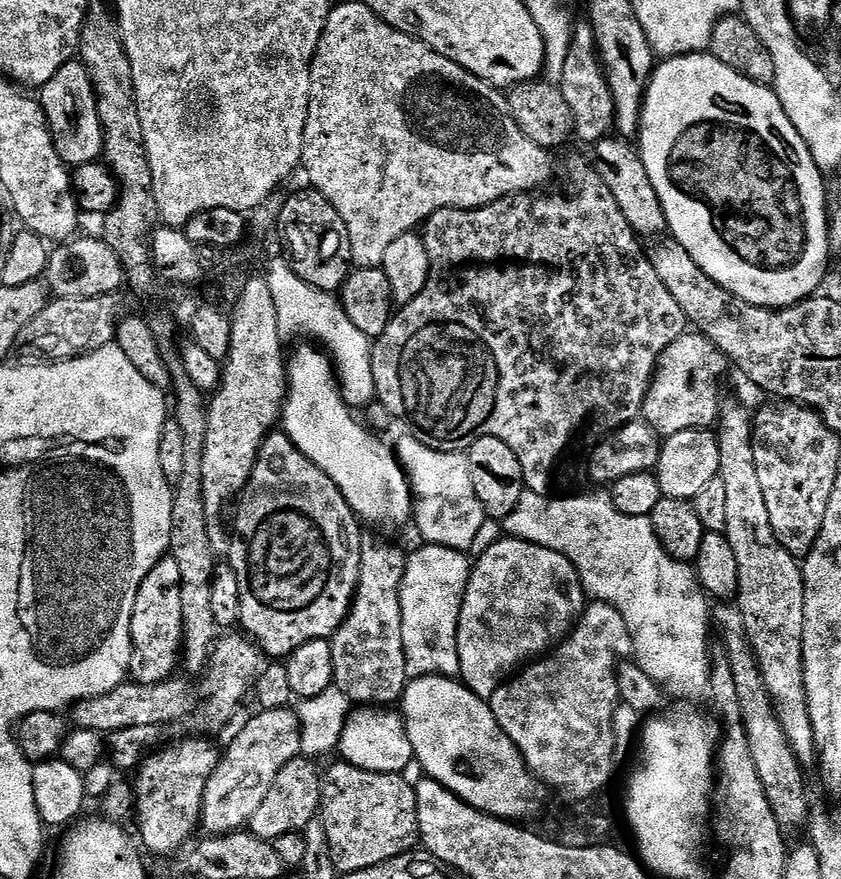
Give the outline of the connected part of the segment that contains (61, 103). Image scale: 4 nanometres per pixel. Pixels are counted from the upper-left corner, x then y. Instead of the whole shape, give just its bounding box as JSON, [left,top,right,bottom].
[38,61,104,167]

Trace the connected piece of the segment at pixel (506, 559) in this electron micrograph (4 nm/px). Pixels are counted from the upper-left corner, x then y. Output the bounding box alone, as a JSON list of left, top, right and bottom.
[457,539,586,698]

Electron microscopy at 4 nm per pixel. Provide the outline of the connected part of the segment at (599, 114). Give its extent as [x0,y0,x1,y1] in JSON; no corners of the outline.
[558,22,615,146]

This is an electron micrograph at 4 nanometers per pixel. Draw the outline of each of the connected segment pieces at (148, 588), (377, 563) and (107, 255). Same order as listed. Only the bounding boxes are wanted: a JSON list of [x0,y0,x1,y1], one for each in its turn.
[[128,558,184,684],[331,543,409,706],[44,236,126,298]]

